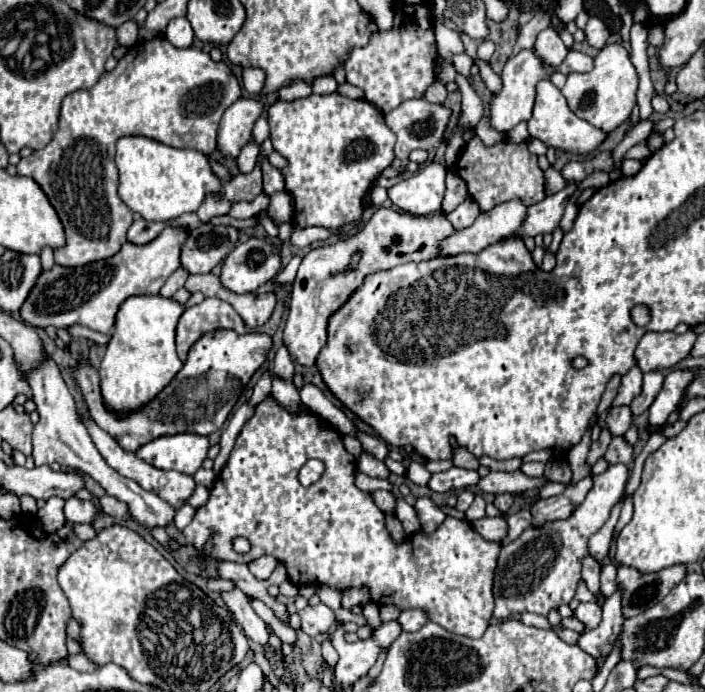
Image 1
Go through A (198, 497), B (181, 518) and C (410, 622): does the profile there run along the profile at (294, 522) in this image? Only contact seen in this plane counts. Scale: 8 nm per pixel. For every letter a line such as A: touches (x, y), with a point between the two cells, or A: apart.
A: touches (206, 501)
B: touches (191, 520)
C: touches (421, 609)

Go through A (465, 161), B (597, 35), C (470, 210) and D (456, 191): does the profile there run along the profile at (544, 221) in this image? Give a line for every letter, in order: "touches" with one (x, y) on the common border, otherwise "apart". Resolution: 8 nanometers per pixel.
A: touches (537, 202)
B: apart
C: apart
D: apart

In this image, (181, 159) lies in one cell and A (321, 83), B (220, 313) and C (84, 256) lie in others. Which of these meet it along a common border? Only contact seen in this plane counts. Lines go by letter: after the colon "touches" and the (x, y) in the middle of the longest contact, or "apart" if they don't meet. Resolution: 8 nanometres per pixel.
A: apart
B: apart
C: touches (151, 139)

